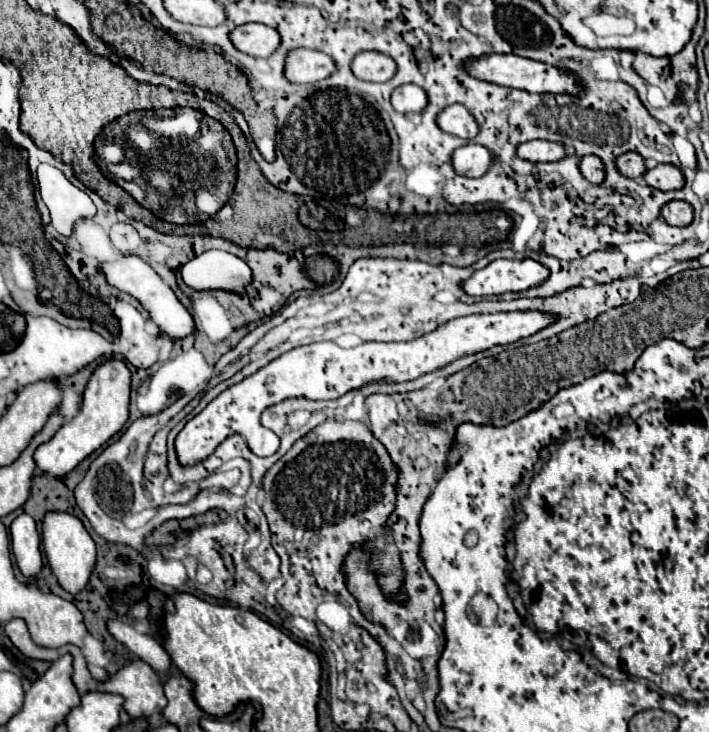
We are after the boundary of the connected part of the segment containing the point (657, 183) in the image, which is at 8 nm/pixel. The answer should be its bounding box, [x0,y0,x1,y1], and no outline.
[645,165,685,191]

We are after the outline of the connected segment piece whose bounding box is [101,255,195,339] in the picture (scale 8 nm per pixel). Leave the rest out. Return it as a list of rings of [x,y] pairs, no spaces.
[[[125,255],[117,261],[111,263],[103,263],[101,271],[105,273],[105,279],[109,285],[133,295],[137,301],[141,301],[141,305],[149,311],[149,317],[157,323],[157,327],[161,331],[165,331],[171,339],[181,339],[187,337],[189,333],[195,331],[195,321],[193,315],[187,311],[187,307],[177,299],[177,295],[173,293],[173,289],[155,273],[155,269],[145,263],[136,255]]]

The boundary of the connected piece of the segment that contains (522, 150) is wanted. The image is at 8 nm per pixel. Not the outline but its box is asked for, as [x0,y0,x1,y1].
[517,141,567,161]

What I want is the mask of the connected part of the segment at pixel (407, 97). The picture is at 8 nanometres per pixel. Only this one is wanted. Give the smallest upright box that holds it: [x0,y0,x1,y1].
[391,85,429,113]

